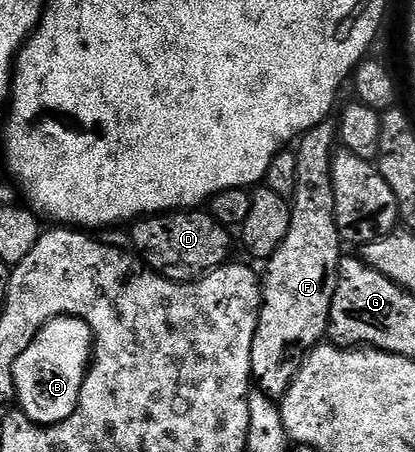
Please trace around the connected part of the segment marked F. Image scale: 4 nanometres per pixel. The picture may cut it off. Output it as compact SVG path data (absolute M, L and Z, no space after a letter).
M334 122L318 123L297 143L297 185L291 204L289 234L281 249L266 260L267 276L261 279L263 304L251 350L251 377L258 390L282 400L299 371L299 364L324 342L331 320L333 293L339 280L341 240L335 220L331 160L337 150Z

